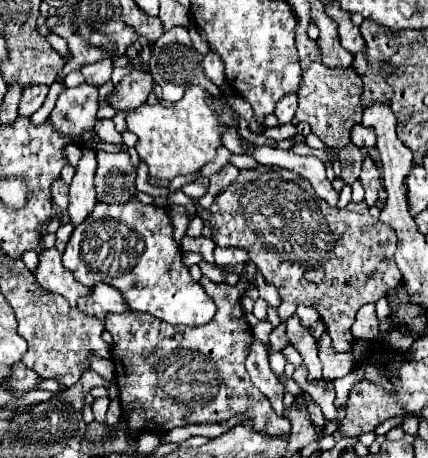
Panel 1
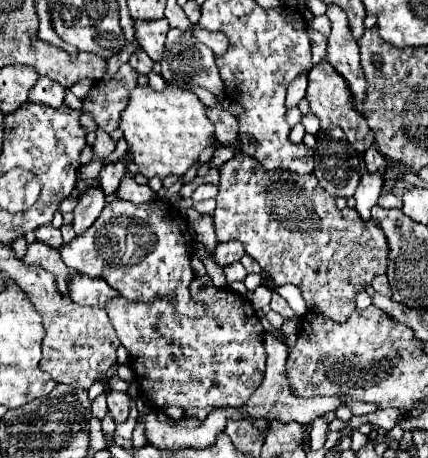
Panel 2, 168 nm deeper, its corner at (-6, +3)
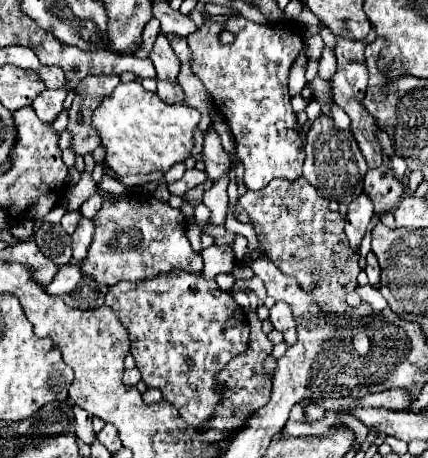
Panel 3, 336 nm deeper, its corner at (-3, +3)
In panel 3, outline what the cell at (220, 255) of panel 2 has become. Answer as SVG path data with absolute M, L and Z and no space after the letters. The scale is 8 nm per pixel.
M212 245L202 251L204 269L202 275L206 279L214 279L218 273L230 273L236 265L234 251L230 245Z

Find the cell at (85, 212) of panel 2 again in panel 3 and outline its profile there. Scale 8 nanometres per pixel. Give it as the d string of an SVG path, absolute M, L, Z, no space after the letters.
M80 217L80 227L76 227L76 231L72 233L72 247L74 247L74 261L82 261L88 253L88 247L92 243L92 235L94 235L94 223L88 217Z

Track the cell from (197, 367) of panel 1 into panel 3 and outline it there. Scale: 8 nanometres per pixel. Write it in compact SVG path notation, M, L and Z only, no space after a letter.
M170 271L138 285L118 283L110 287L104 303L116 311L116 317L128 329L132 343L130 353L142 373L142 381L150 389L160 389L162 399L172 403L186 423L198 427L204 423L204 419L210 419L212 411L216 411L216 403L220 403L220 391L216 391L216 373L220 373L220 369L224 369L236 355L248 351L250 343L246 315L232 295L218 289L214 279L204 279L200 273Z

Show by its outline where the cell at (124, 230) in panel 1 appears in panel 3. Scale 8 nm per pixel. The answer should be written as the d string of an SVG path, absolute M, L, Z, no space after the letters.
M124 197L120 201L104 199L102 209L94 217L96 233L84 261L78 263L84 275L112 287L120 281L142 283L168 271L202 271L202 257L192 251L186 237L186 219L182 211L154 197Z

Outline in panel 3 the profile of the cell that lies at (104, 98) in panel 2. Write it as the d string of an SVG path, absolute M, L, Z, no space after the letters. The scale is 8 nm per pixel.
M98 75L98 77L84 77L80 85L74 89L74 101L70 107L70 123L68 129L72 131L72 149L78 155L86 155L100 145L100 135L92 127L92 111L100 107L102 99L112 95L114 87L120 83L118 75Z

